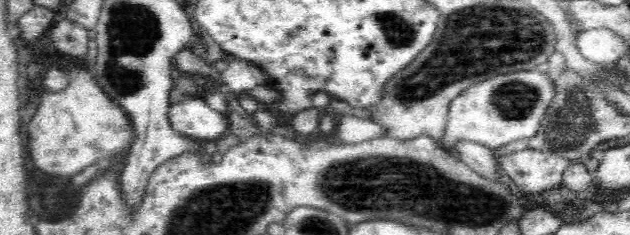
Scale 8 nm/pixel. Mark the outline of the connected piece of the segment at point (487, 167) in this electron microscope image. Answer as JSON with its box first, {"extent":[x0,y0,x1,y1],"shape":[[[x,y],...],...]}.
{"extent":[454,142,499,182],"shape":[[[460,142],[454,146],[460,160],[464,161],[470,170],[478,174],[479,178],[499,182],[498,162],[492,156],[491,148],[480,143]]]}

